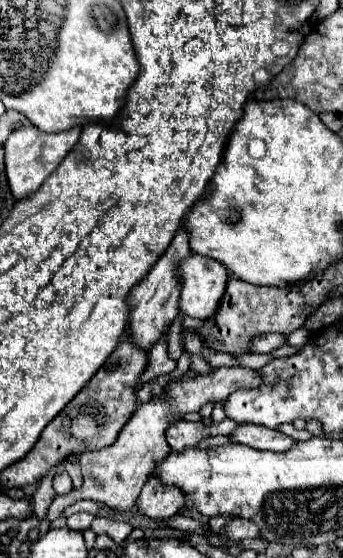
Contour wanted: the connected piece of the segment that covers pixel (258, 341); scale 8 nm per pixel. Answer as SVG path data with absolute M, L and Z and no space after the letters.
M263 334L251 342L251 352L273 352L287 342L287 334Z

